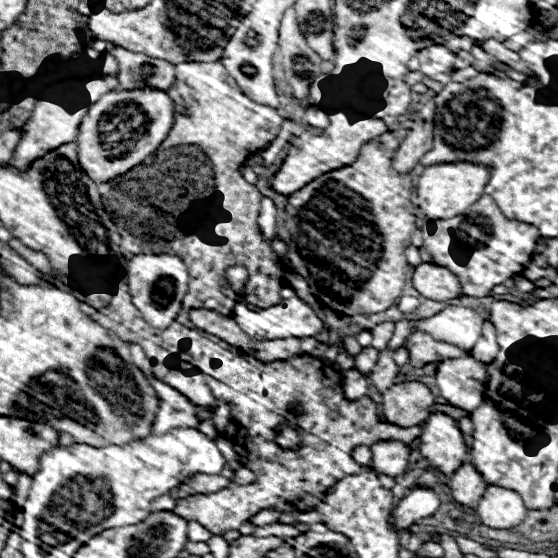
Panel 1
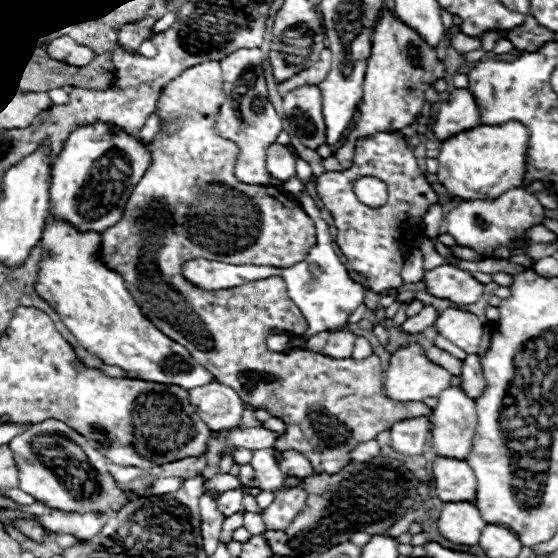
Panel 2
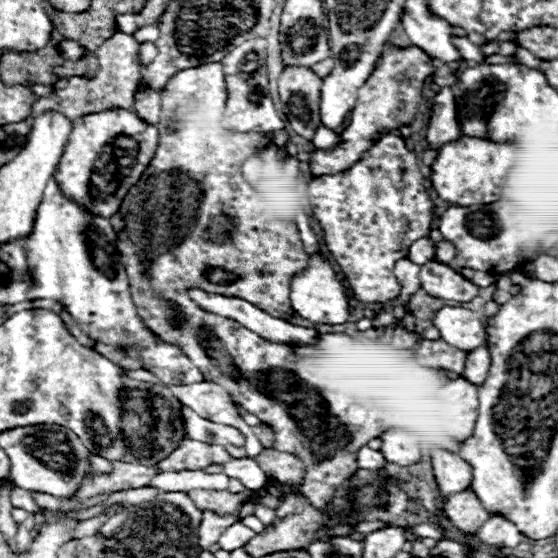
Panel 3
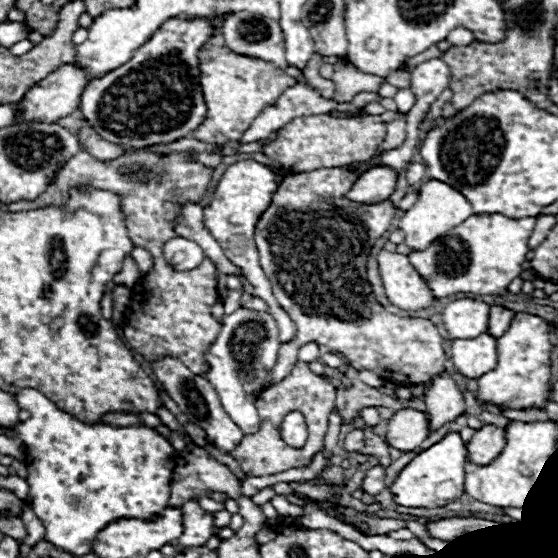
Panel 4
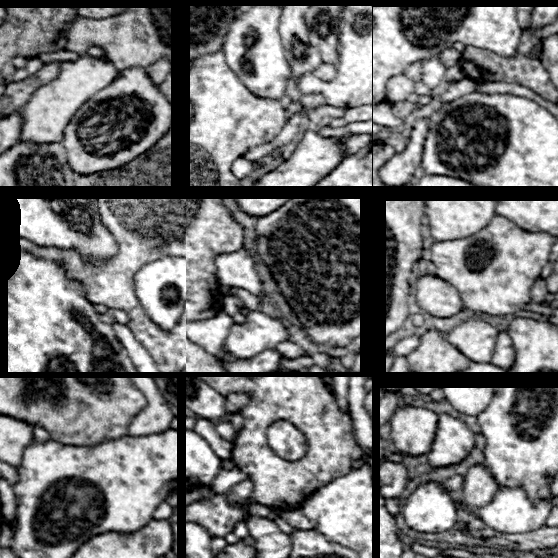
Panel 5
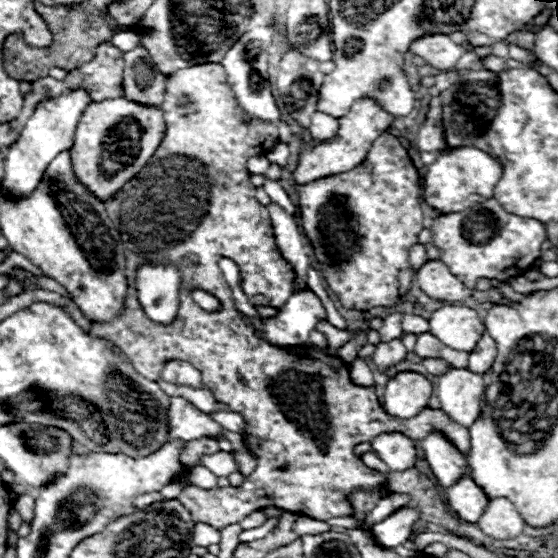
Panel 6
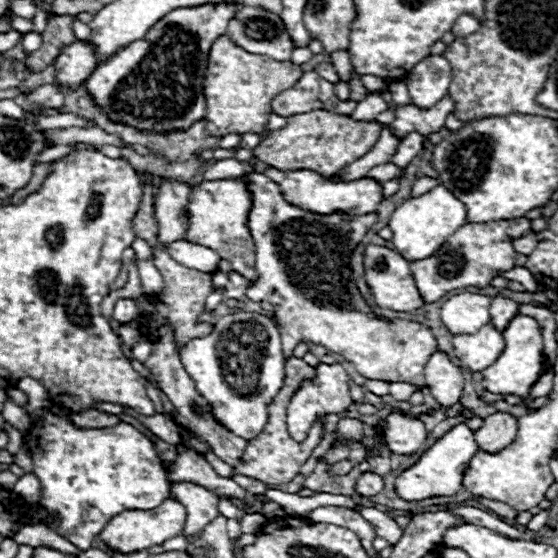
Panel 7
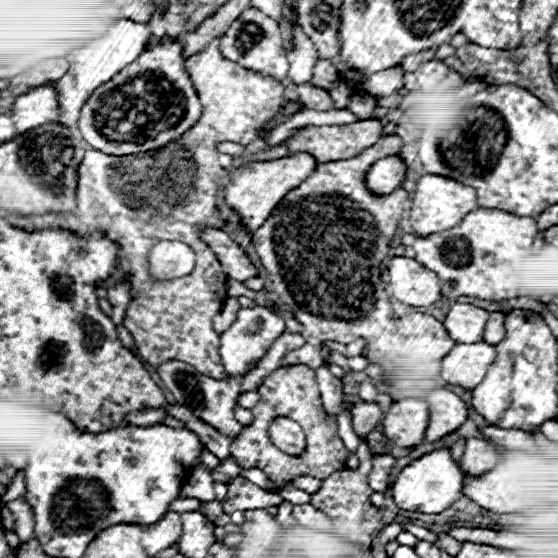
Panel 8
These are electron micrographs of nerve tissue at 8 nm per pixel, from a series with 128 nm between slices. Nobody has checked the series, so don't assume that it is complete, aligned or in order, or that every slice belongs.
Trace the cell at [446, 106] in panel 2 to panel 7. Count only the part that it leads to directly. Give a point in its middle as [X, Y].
[307, 189]

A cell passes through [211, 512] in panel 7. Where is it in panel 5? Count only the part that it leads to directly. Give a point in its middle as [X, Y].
[197, 543]

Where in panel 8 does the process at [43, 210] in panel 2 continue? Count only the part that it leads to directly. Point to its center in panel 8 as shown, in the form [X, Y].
[91, 65]

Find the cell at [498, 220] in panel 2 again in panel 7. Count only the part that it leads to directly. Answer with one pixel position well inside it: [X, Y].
[476, 253]

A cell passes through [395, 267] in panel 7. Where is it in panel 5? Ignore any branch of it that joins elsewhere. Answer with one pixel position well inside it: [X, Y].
[438, 298]

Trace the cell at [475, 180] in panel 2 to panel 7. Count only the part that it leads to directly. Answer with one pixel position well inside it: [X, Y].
[420, 227]

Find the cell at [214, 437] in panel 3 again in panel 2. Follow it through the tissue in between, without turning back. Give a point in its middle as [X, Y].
[255, 438]

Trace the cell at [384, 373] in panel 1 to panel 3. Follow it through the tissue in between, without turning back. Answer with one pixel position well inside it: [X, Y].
[403, 339]

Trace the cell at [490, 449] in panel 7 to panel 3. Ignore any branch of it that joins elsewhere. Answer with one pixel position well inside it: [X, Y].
[465, 510]

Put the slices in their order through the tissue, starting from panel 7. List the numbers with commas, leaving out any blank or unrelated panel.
7, 4, 8, 5, 1, 6, 3, 2

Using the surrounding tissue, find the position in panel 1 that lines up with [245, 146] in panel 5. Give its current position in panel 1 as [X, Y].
[241, 141]

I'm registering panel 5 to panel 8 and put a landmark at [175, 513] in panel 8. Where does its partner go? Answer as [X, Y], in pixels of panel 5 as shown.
[165, 518]

